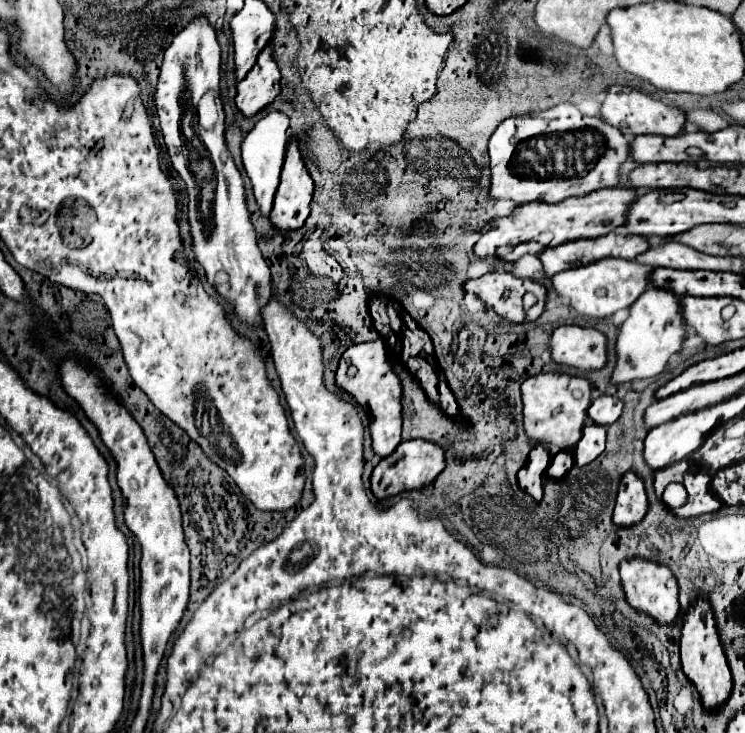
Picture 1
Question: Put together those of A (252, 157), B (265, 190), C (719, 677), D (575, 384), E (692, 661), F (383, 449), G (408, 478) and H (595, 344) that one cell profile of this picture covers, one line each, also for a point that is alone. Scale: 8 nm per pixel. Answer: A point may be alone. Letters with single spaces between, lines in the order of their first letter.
A B
C E
D
F
G
H

